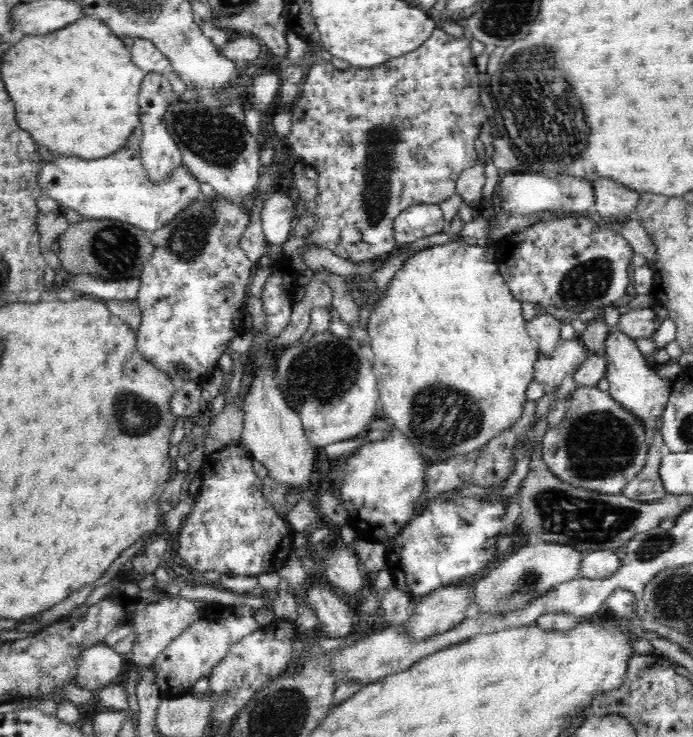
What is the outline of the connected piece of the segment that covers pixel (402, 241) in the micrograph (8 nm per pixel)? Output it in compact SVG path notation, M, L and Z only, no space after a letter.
M416 204L416 206L410 206L408 210L404 210L396 218L394 232L396 232L396 244L402 250L404 246L410 246L428 236L448 232L448 222L446 222L442 206Z

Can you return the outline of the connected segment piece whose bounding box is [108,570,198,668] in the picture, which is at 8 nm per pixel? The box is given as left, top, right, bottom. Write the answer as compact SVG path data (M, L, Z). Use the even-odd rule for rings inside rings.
M120 570L118 576L112 580L112 594L108 596L112 598L118 606L124 606L126 610L126 618L128 618L128 626L130 632L136 632L136 642L134 642L134 650L132 650L132 660L136 664L136 668L150 668L154 666L156 658L168 648L168 644L182 634L192 620L196 620L196 606L194 602L186 600L186 598L172 598L166 592L162 592L160 588L148 588L148 590L140 590L140 582L136 582L128 572Z

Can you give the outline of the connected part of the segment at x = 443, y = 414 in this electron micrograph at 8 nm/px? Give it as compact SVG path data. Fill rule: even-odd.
M464 238L414 252L404 262L402 270L396 272L396 276L388 284L384 298L380 300L380 304L376 304L376 308L372 310L370 322L368 322L368 332L372 338L368 352L372 356L376 374L380 376L380 402L378 404L382 406L382 414L396 426L396 430L400 430L402 434L406 434L406 438L410 438L410 444L414 444L420 450L420 456L428 462L428 466L446 464L454 456L464 456L464 458L474 456L474 452L482 452L484 448L488 448L492 438L512 430L524 414L524 404L528 402L528 386L536 378L534 374L536 374L536 362L538 362L540 348L530 338L528 320L524 320L524 316L522 316L524 314L524 310L520 306L522 302L516 300L506 278L500 274L500 268L498 268L500 264L498 264L496 256L498 256L498 246L494 246L494 244L488 244L488 248L470 246L464 242Z

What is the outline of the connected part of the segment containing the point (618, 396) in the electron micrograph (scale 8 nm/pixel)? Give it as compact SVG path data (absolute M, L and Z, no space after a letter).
M610 328L604 354L608 358L608 370L606 370L606 380L610 382L608 392L614 398L614 402L642 424L642 428L646 430L646 436L660 432L664 426L664 412L668 408L668 402L674 390L674 380L660 378L656 374L654 362L638 350L636 342L630 336L622 334L616 328Z

